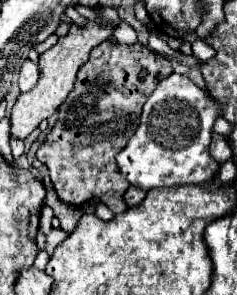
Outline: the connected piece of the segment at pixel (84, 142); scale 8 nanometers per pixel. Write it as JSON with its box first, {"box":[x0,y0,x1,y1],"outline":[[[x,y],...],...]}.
{"box":[36,40,170,214],"outline":[[[104,40],[92,50],[88,62],[78,72],[74,90],[58,108],[56,126],[36,152],[36,158],[48,166],[50,180],[64,204],[80,208],[96,198],[114,214],[128,210],[124,192],[130,188],[130,182],[120,174],[116,154],[126,148],[136,132],[148,96],[170,74],[170,60],[142,44],[126,46]]]}

